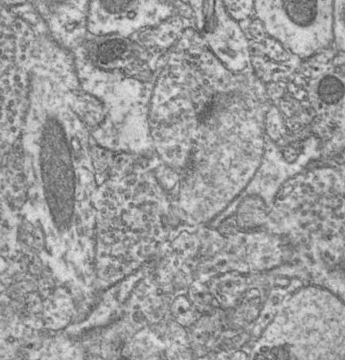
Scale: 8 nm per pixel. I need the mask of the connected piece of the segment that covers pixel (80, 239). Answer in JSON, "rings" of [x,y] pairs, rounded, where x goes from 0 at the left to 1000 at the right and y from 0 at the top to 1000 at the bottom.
{"rings":[[[139,94],[104,97],[96,186],[90,189],[81,300],[72,317],[55,406],[64,475],[78,508],[78,556],[52,594],[99,631],[125,639],[130,681],[113,700],[125,747],[145,750],[168,792],[188,794],[220,844],[220,892],[241,889],[278,844],[290,811],[275,747],[278,606],[267,544],[290,508],[264,436],[264,358],[214,308],[214,272],[235,253],[209,150]]]}

